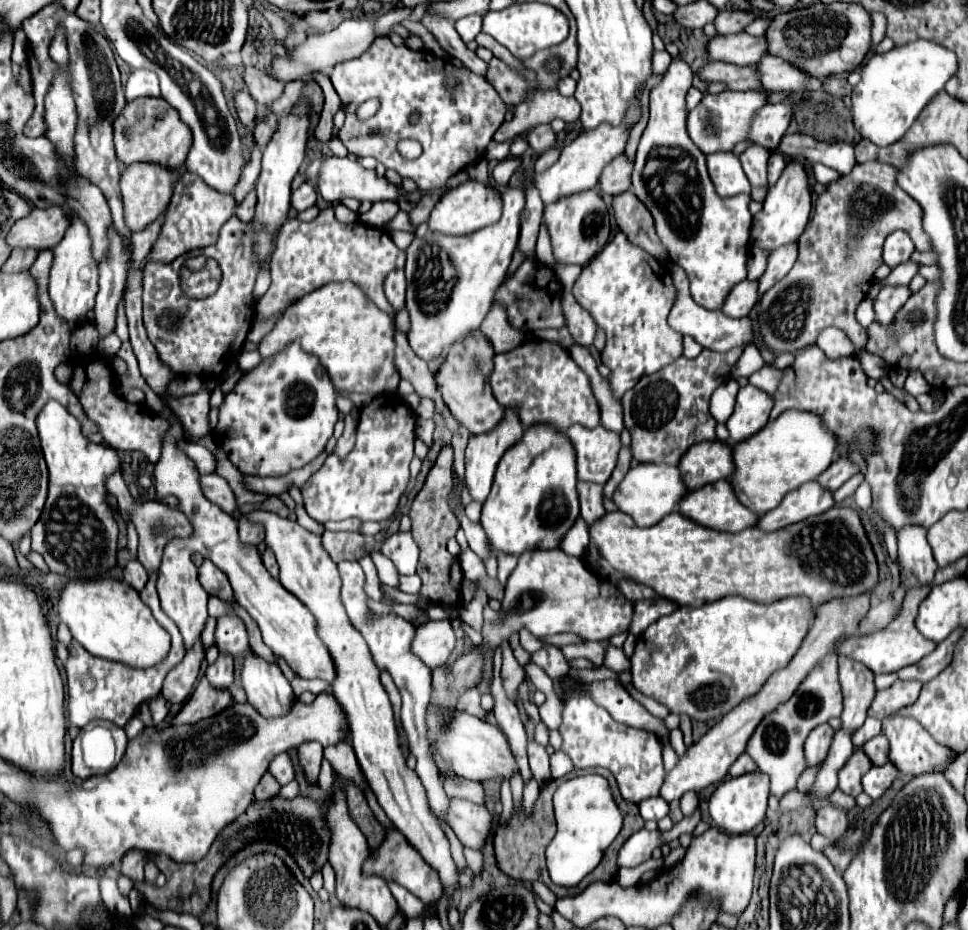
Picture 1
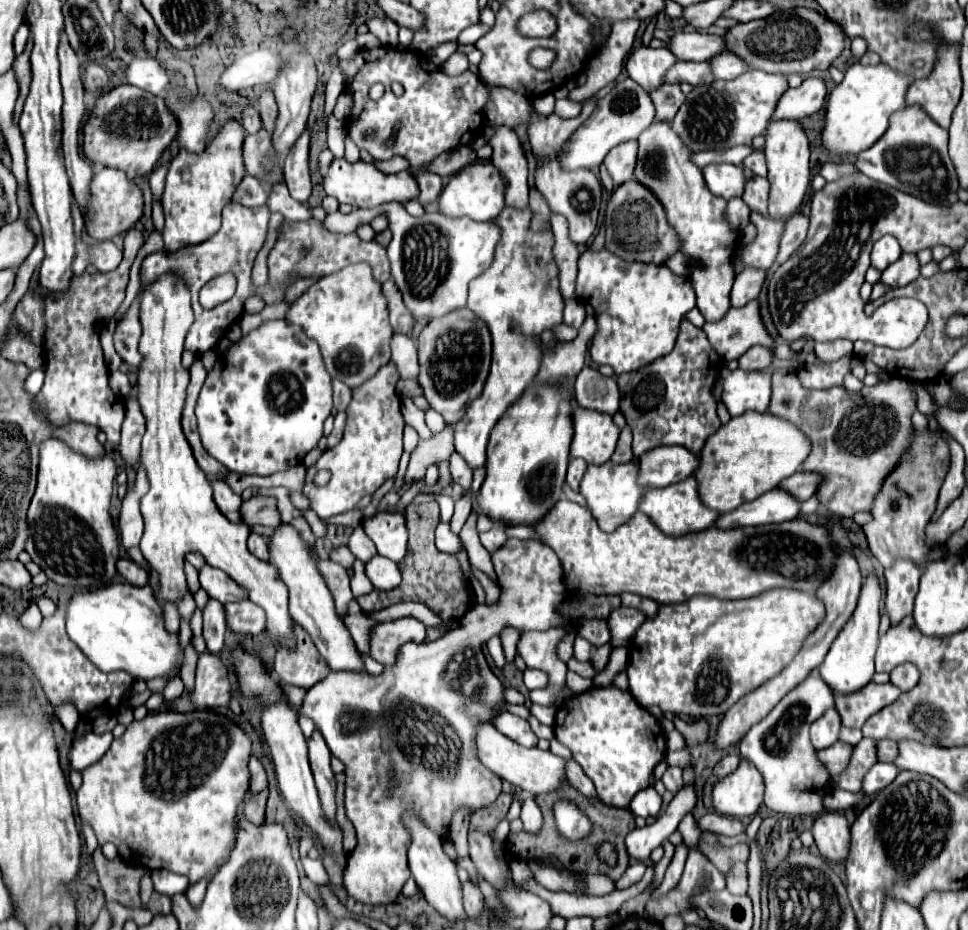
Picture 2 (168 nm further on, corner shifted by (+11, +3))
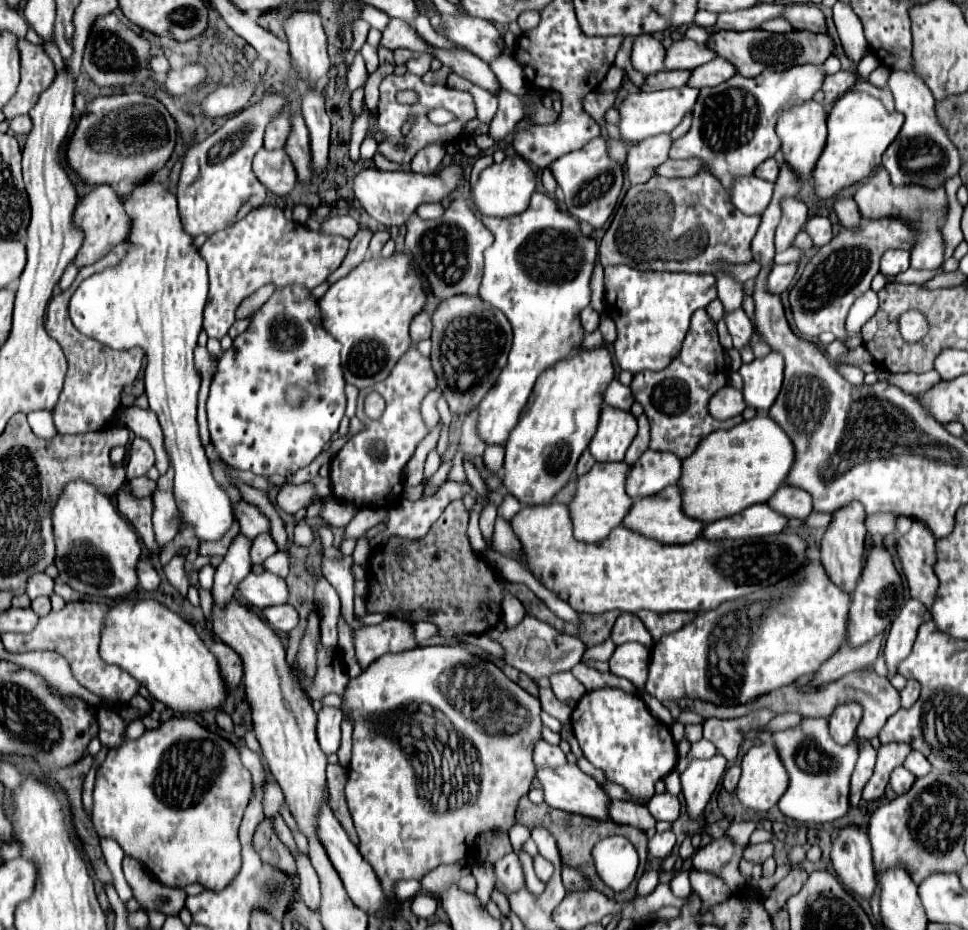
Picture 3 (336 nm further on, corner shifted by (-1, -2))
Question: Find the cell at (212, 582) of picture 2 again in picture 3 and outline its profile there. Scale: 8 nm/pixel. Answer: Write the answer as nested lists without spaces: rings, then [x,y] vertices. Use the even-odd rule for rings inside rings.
[[[250,573],[240,585],[238,591],[242,599],[254,609],[266,609],[272,605],[284,605],[288,601],[288,585],[282,577],[274,573]]]

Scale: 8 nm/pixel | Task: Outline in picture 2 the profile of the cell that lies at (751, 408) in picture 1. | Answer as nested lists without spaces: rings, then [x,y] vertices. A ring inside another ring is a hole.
[[[724,372],[722,376],[722,402],[730,416],[740,416],[748,410],[766,412],[770,404],[770,372]]]

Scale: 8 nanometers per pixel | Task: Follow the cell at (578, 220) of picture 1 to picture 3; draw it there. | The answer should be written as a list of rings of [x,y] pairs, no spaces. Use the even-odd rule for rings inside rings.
[[[602,135],[594,137],[582,149],[556,159],[550,165],[550,169],[552,169],[558,185],[564,191],[568,213],[572,217],[576,217],[578,221],[590,223],[592,227],[602,227],[608,221],[608,217],[612,215],[614,205],[616,205],[622,185],[624,185],[624,165],[610,159],[608,141]]]

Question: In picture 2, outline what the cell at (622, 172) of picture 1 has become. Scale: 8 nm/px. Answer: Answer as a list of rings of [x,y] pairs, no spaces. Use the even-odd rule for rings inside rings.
[[[636,140],[624,142],[608,152],[604,158],[604,166],[610,172],[614,186],[620,186],[632,180],[632,166],[636,164]]]

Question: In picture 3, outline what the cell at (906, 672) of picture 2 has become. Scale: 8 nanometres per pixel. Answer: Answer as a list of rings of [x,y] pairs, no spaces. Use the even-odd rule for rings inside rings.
[[[910,679],[908,685],[900,691],[900,707],[902,707],[902,709],[912,707],[912,705],[916,703],[918,695],[920,695],[920,683],[916,683],[916,681]]]

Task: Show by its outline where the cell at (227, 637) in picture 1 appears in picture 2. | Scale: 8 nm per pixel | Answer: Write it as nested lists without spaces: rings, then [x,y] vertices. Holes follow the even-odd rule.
[[[240,600],[234,604],[224,604],[226,624],[236,636],[260,634],[264,628],[264,612],[258,606],[252,606],[248,600]]]

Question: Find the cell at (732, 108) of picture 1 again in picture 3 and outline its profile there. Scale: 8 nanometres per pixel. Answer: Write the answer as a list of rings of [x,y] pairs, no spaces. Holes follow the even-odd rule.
[[[808,63],[808,65],[794,65],[794,67],[784,69],[784,71],[766,69],[762,75],[758,75],[754,79],[748,79],[748,77],[742,77],[742,75],[736,73],[734,77],[730,77],[728,81],[724,81],[716,87],[700,89],[696,107],[692,111],[692,115],[694,115],[692,129],[682,139],[674,141],[672,151],[670,151],[670,159],[692,159],[692,157],[700,159],[702,165],[706,167],[706,171],[712,173],[724,185],[726,191],[730,191],[738,177],[752,175],[754,169],[764,159],[774,157],[774,153],[780,149],[780,139],[776,135],[778,117],[788,107],[792,107],[794,103],[804,103],[804,101],[812,99],[814,93],[822,89],[824,77],[826,77],[826,73],[824,73],[822,65]]]

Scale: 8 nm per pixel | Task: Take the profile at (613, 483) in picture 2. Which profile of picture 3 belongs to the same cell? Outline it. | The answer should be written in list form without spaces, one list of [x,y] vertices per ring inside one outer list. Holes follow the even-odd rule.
[[[622,461],[622,463],[594,463],[588,473],[576,477],[576,493],[568,503],[568,513],[574,527],[574,539],[584,543],[600,541],[606,539],[606,535],[614,527],[622,525],[622,519],[632,505],[632,499],[624,491],[626,475],[628,475],[628,463]]]

